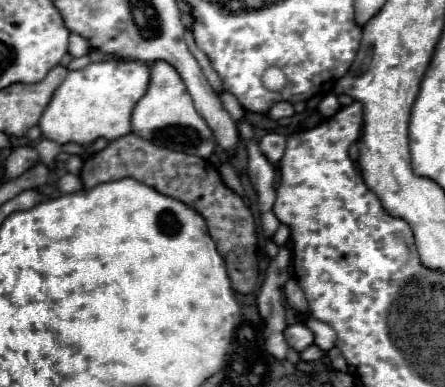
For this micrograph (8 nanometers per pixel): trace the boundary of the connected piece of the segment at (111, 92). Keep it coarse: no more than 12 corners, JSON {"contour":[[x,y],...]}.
{"contour":[[93,62],[67,74],[39,128],[89,146],[131,132],[149,66]]}

